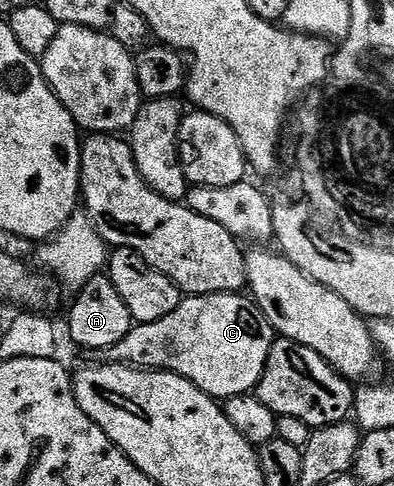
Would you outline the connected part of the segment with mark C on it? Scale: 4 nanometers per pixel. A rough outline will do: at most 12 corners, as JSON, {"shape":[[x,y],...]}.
{"shape":[[249,295],[186,296],[111,364],[225,402],[257,389],[274,327]]}

